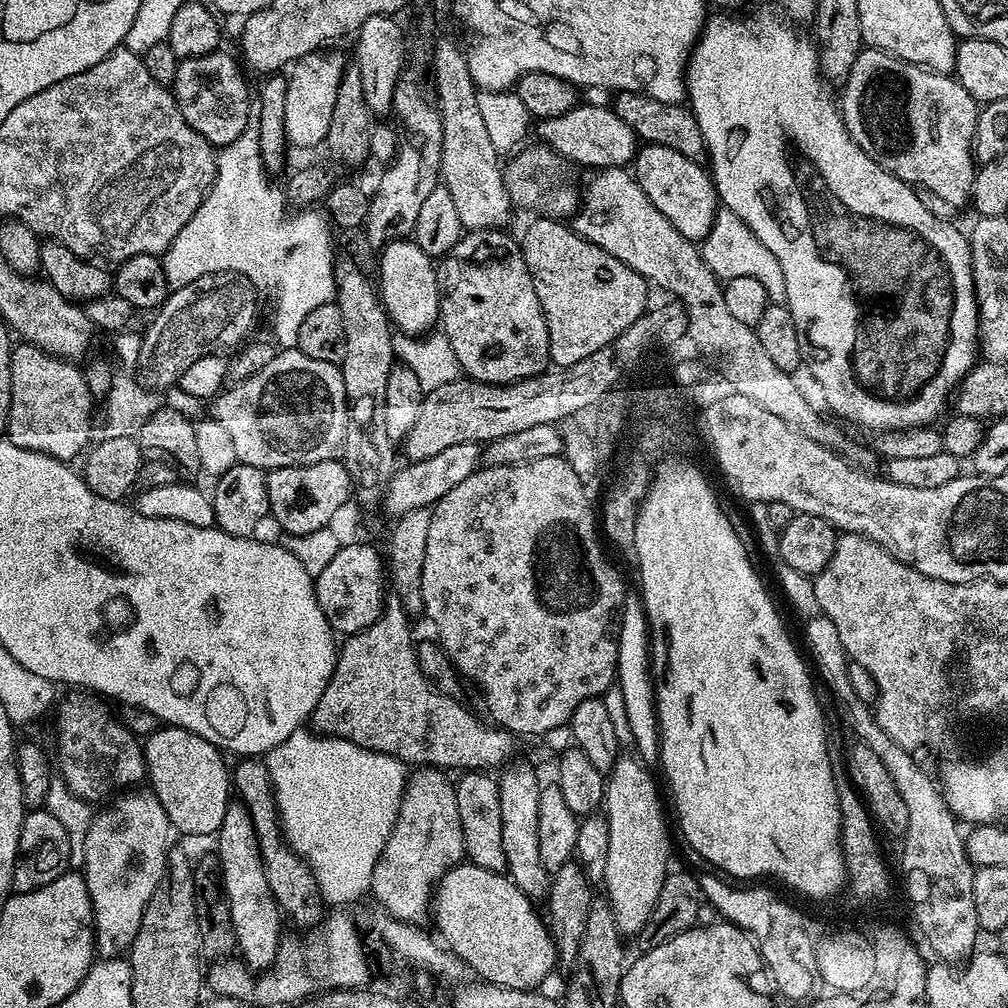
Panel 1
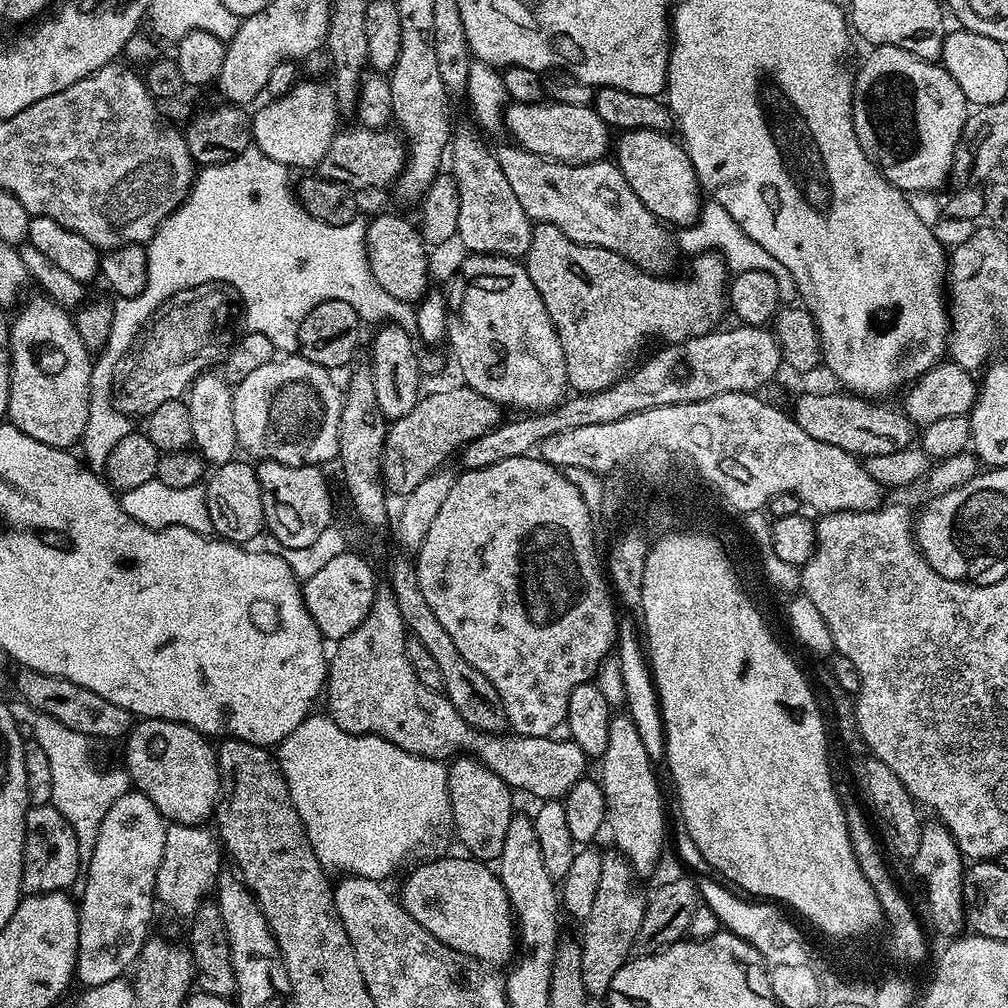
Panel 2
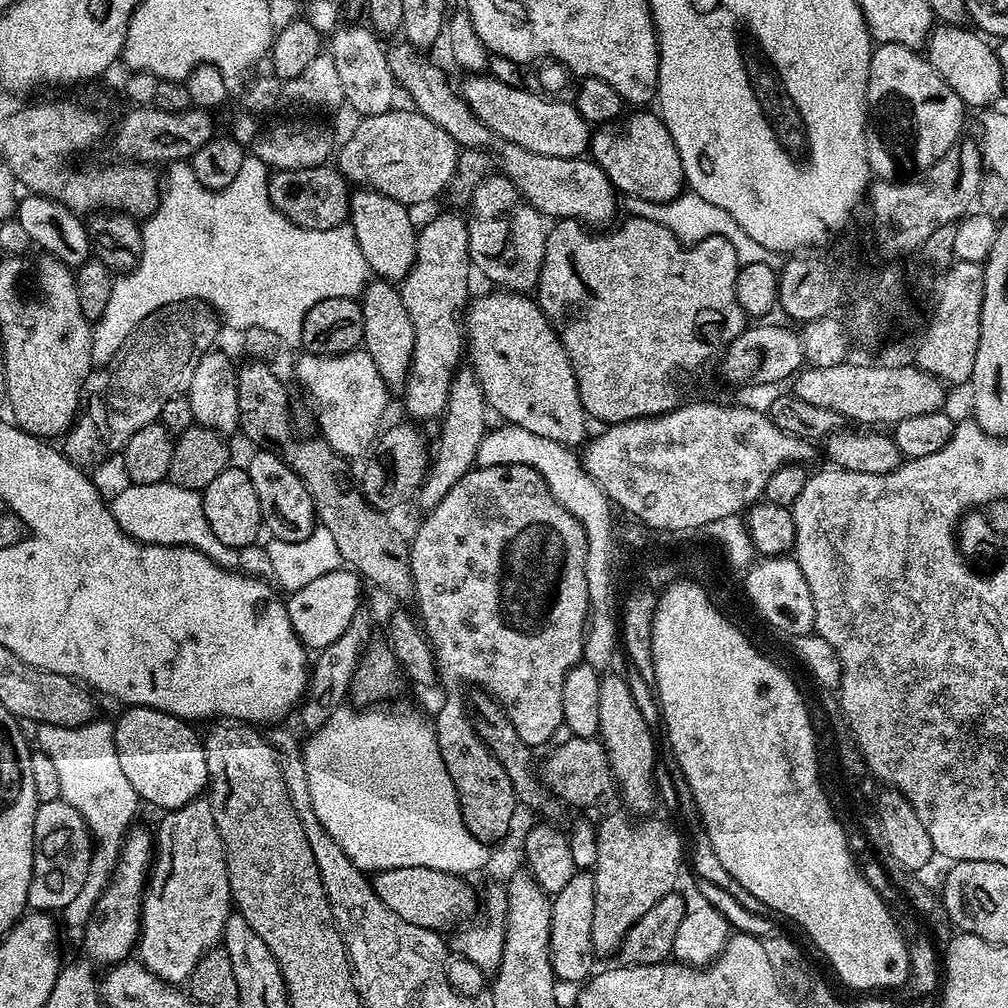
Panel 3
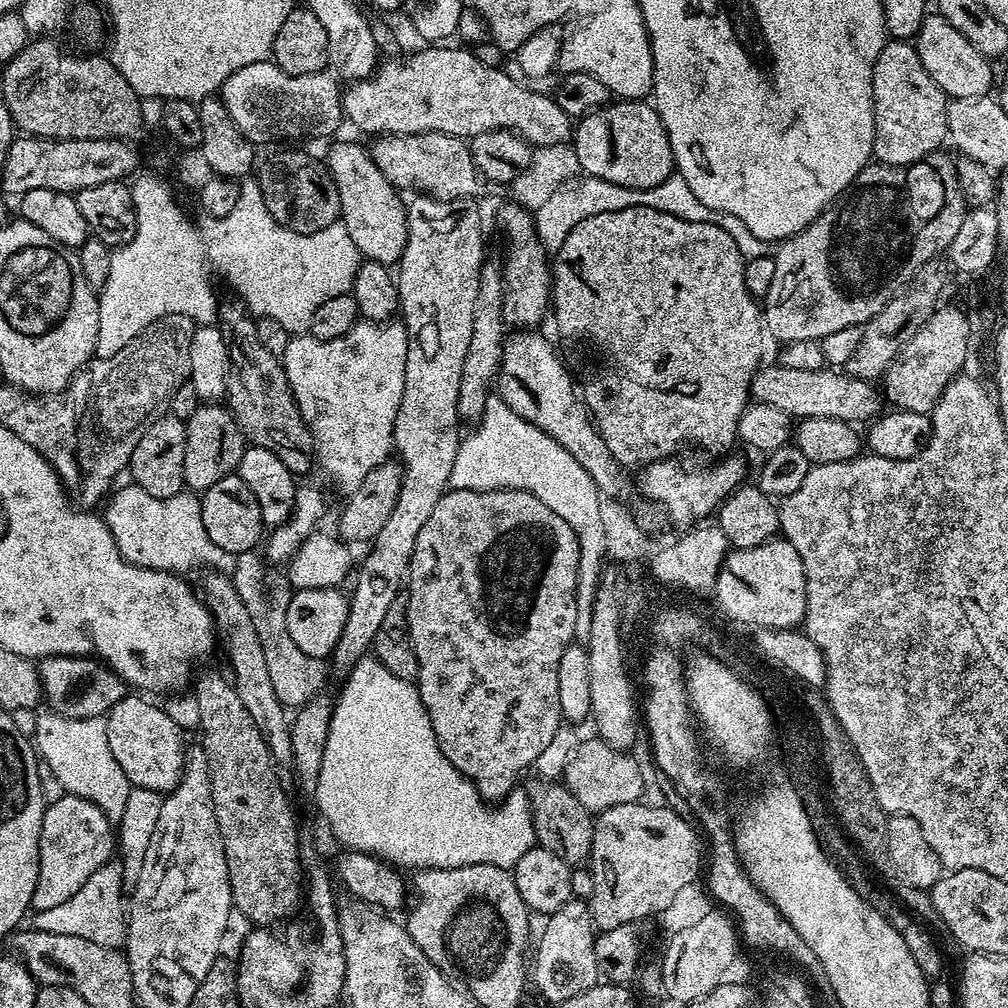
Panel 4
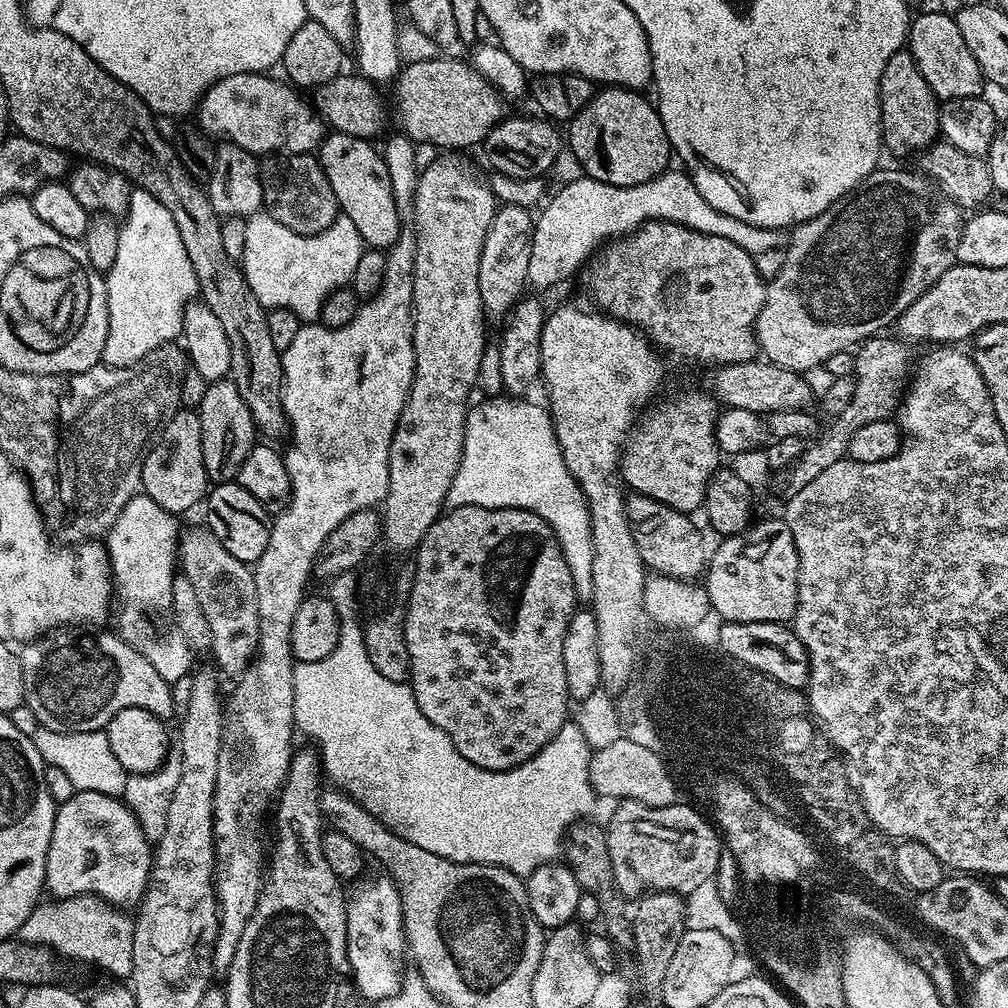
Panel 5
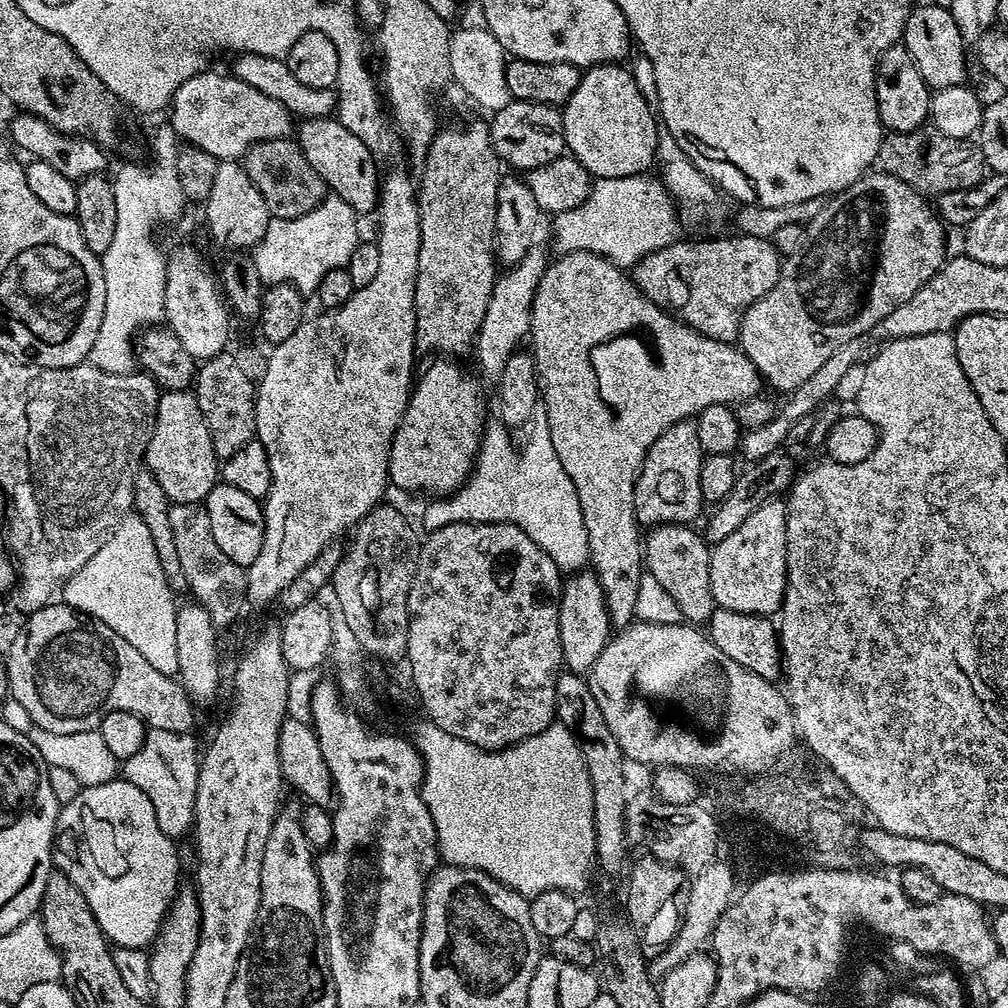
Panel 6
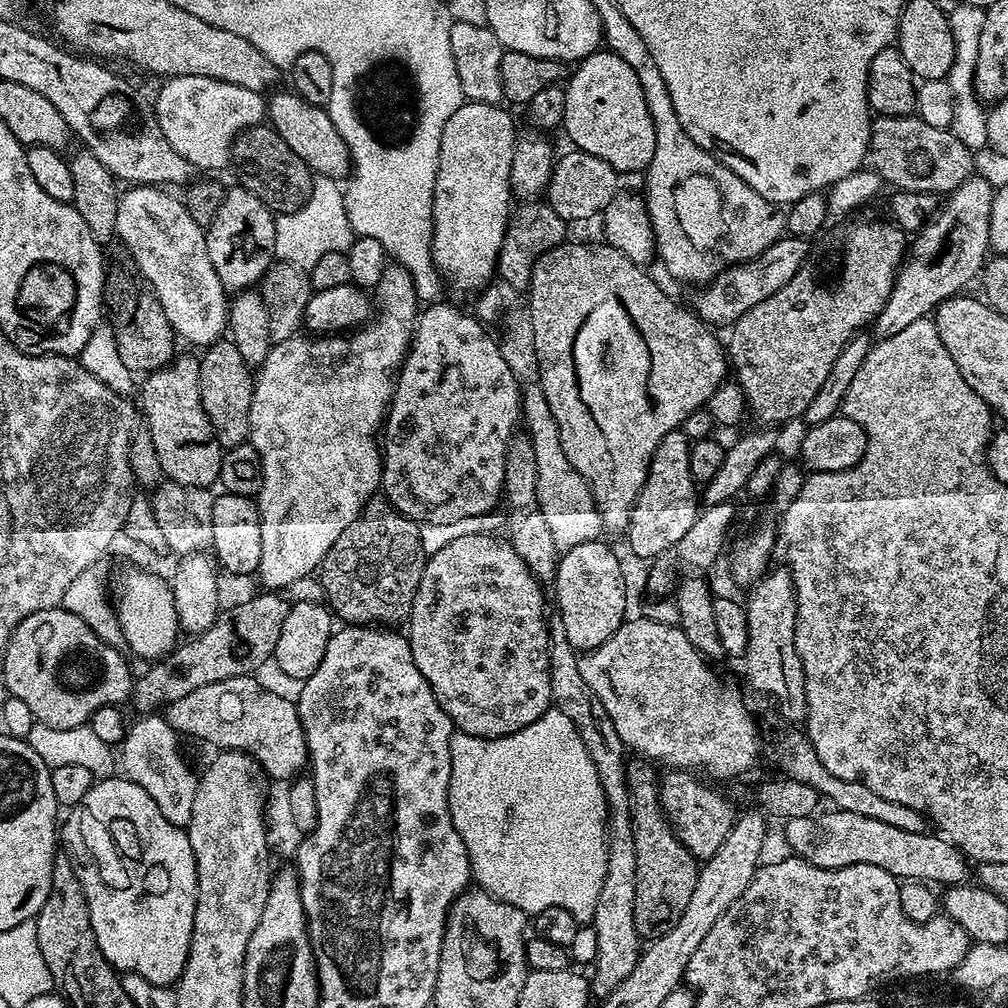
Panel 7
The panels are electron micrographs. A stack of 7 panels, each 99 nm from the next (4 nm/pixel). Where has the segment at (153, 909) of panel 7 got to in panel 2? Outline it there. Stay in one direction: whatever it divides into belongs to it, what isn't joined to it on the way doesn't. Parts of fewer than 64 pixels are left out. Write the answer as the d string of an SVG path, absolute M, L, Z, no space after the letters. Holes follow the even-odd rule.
M51 804L29 807L24 823L24 865L22 866L22 889L28 894L63 892L81 879L82 865L78 858L78 838L70 830L70 822L58 814Z

